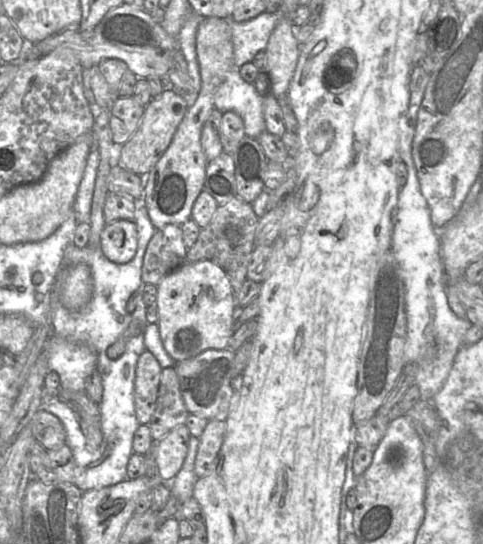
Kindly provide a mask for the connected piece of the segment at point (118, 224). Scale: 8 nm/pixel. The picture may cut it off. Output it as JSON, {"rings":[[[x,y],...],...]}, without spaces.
{"rings":[[[118,220],[106,224],[100,236],[103,254],[116,264],[133,259],[137,250],[138,235],[134,221]]]}

